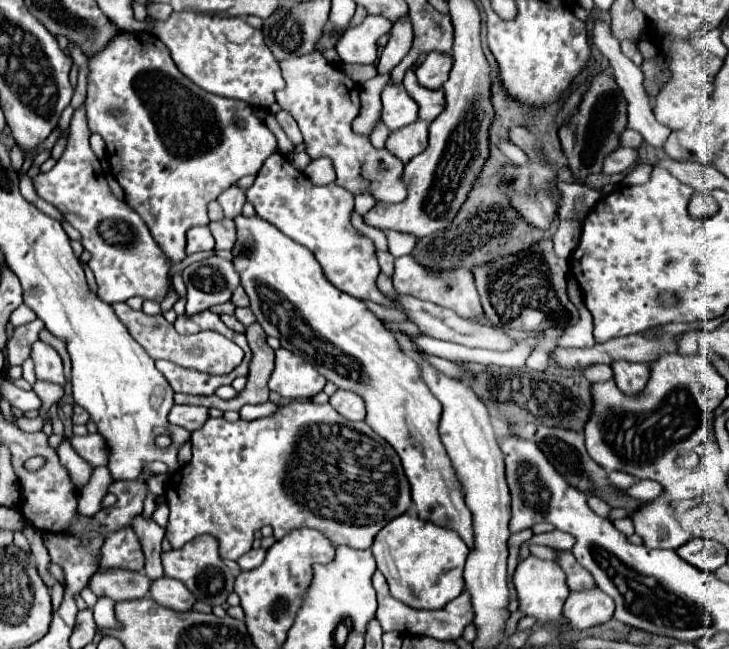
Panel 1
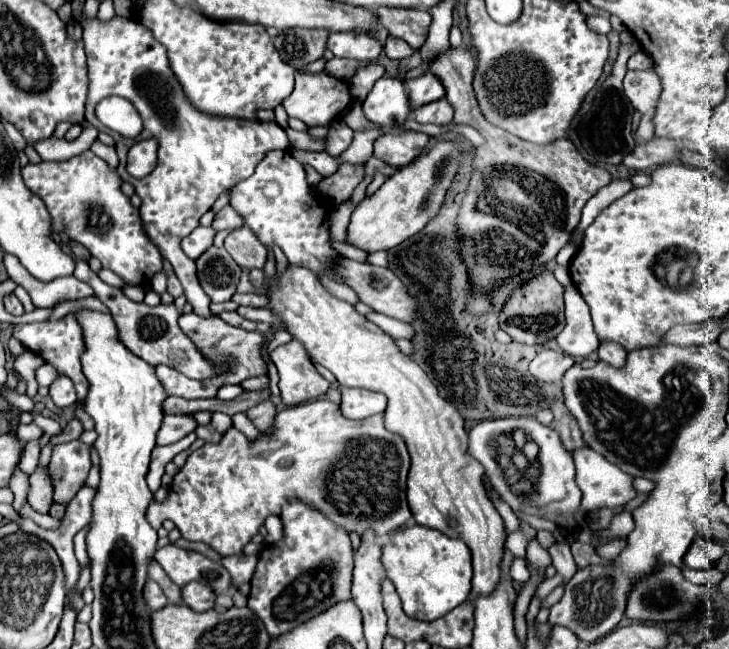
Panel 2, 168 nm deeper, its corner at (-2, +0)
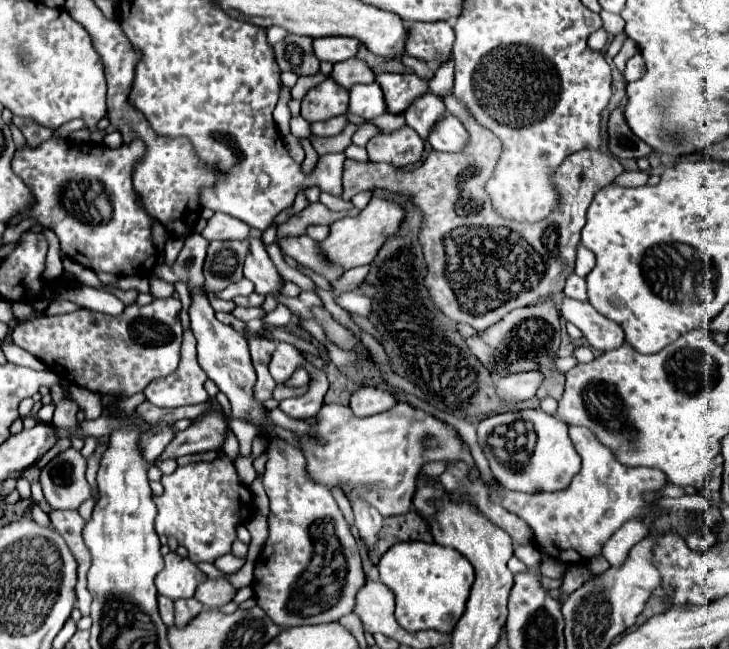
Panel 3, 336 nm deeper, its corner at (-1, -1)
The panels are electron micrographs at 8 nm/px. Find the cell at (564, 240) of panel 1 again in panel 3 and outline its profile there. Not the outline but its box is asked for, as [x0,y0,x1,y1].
[560,295,624,351]

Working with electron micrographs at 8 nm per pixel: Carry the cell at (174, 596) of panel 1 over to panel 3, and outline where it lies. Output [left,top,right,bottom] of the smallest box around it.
[194,579,236,609]

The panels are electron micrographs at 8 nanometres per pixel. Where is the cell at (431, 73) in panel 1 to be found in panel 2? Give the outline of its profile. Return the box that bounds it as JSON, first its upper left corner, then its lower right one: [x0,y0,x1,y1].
[407,72,445,110]

